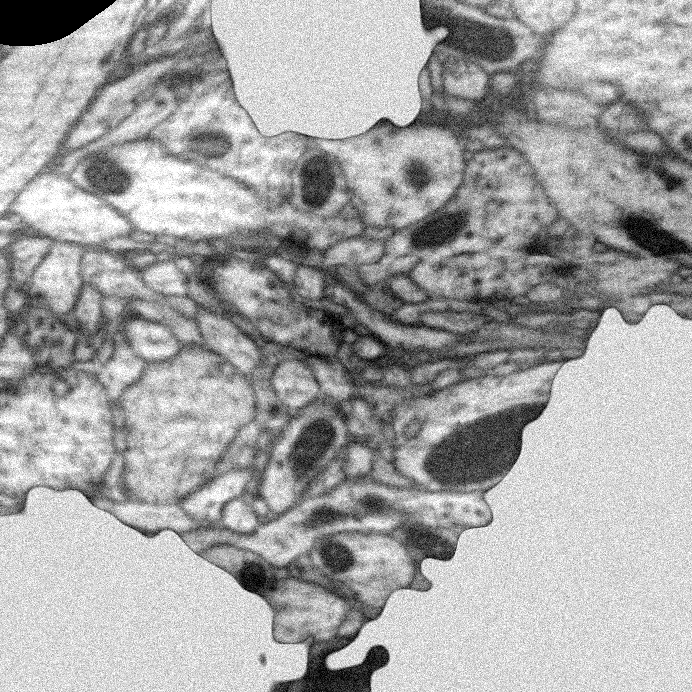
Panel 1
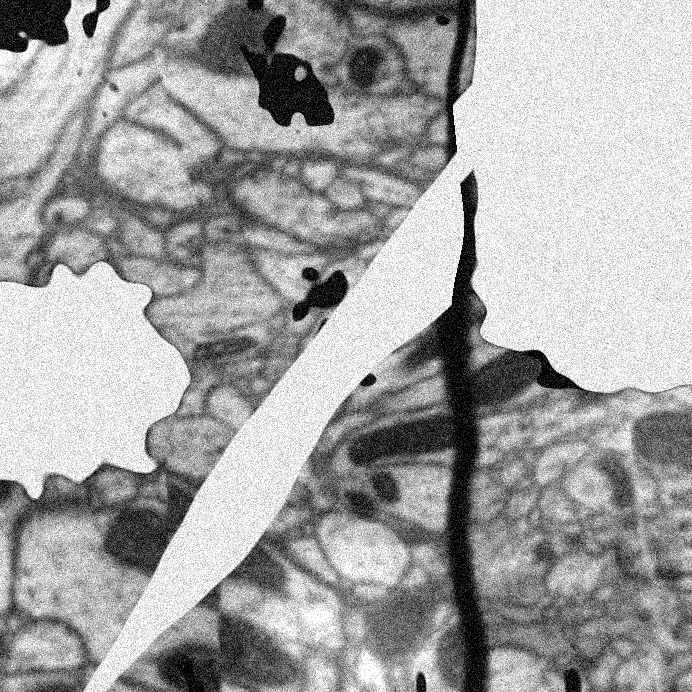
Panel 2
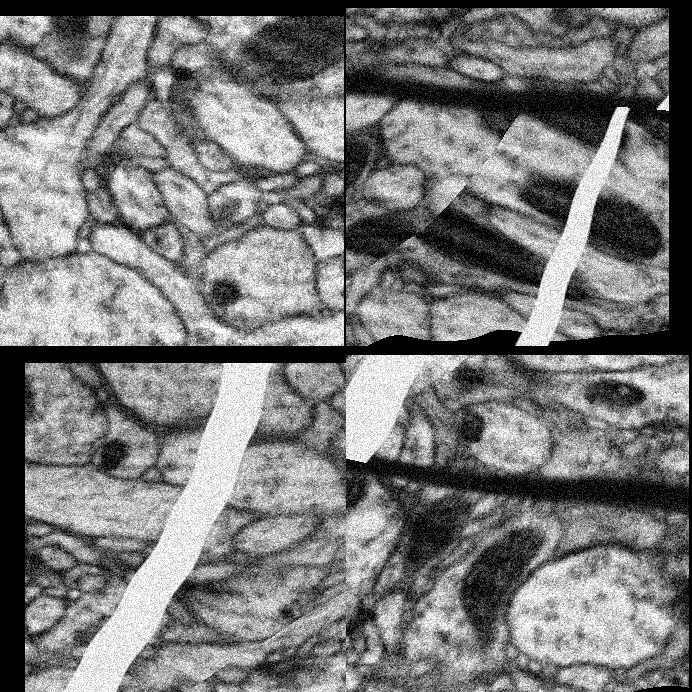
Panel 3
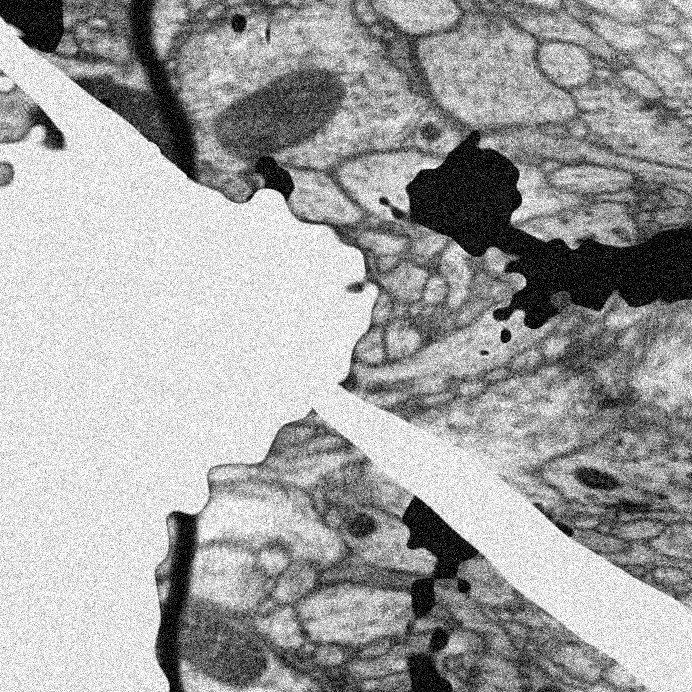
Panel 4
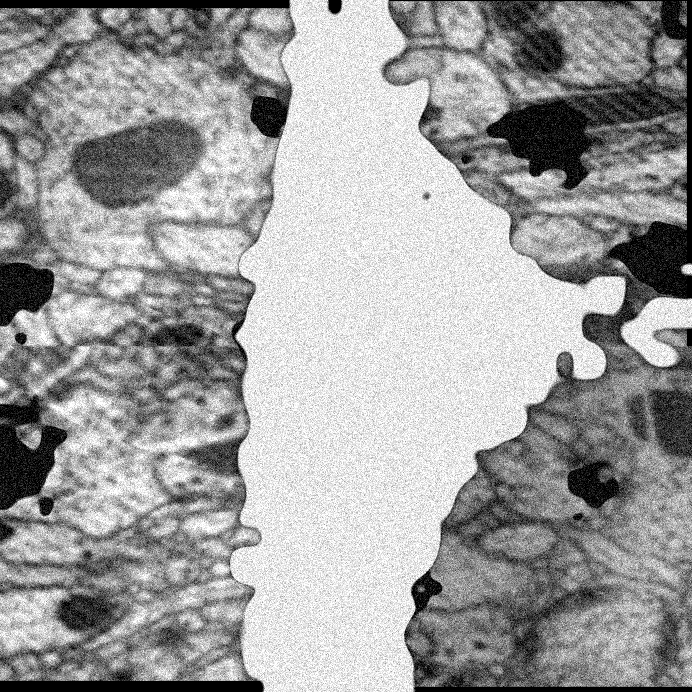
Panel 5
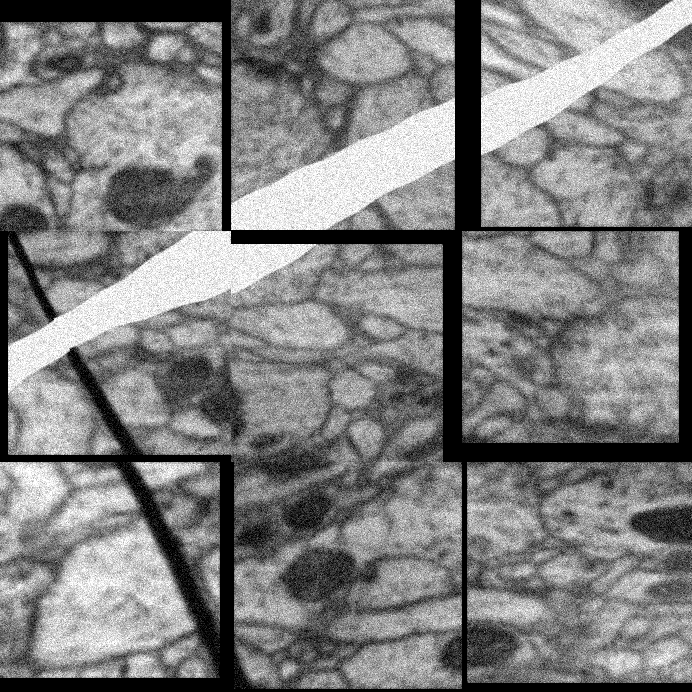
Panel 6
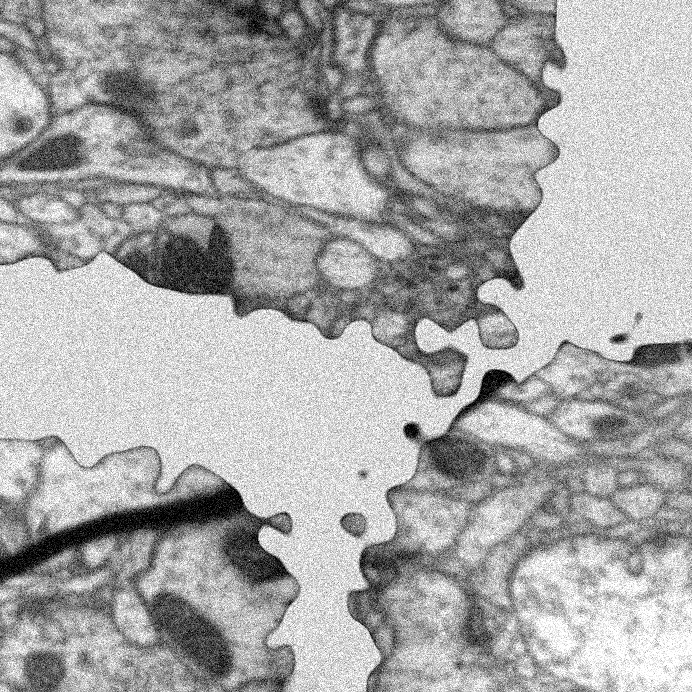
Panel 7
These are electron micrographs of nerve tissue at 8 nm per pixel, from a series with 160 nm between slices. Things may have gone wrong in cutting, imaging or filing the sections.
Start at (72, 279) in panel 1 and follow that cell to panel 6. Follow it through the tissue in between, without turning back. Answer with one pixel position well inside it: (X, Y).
(131, 401)

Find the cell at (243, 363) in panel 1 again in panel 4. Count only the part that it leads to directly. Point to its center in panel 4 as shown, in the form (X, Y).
(368, 345)

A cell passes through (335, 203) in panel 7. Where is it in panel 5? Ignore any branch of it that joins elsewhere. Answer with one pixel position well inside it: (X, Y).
(233, 252)

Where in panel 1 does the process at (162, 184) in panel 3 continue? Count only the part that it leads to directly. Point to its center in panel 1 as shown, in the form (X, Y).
(150, 341)

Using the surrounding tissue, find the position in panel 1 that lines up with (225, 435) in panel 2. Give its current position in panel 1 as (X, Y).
(240, 569)

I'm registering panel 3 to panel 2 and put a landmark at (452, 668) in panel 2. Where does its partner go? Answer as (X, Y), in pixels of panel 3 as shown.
(482, 575)

